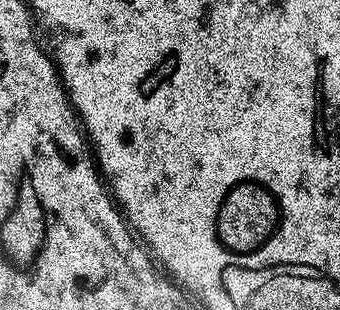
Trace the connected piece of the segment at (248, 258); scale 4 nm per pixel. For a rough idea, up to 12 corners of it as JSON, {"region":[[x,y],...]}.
{"region":[[264,179],[229,184],[213,215],[231,261],[269,253],[281,201]]}

